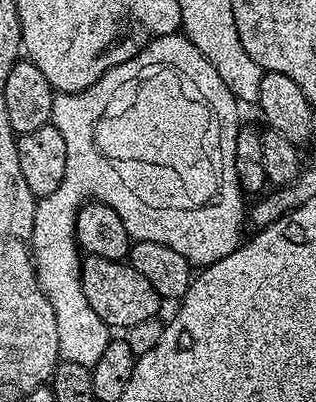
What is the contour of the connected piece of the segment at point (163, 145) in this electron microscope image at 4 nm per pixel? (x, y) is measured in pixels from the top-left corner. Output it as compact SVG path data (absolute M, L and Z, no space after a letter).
M182 34L151 41L133 58L113 66L83 92L60 92L56 95L51 123L61 130L61 138L65 138L65 178L53 194L42 197L36 203L31 254L35 277L49 298L57 320L62 359L93 365L97 358L101 358L109 339L107 324L101 322L89 306L89 298L85 298L79 277L81 252L75 243L75 213L84 202L92 200L117 210L117 218L125 222L125 230L129 230L132 241L161 242L161 246L177 250L177 254L193 266L217 262L239 247L244 235L243 220L245 224L245 192L239 186L234 165L234 150L237 149L241 127L239 111L240 105L225 82L221 82L221 74L213 70L209 58L205 58L205 54L201 54L201 50L197 50L197 46L193 46Z

